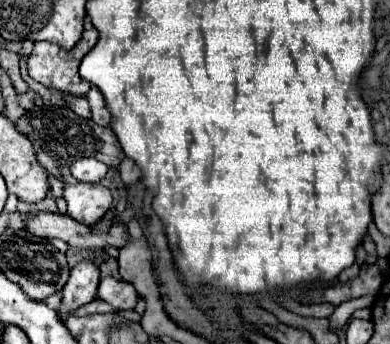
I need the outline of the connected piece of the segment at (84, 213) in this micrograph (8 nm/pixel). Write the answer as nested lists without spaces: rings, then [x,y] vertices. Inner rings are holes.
[[[87,182],[65,184],[63,198],[67,200],[69,216],[85,226],[97,224],[113,202],[113,196],[105,186]]]

